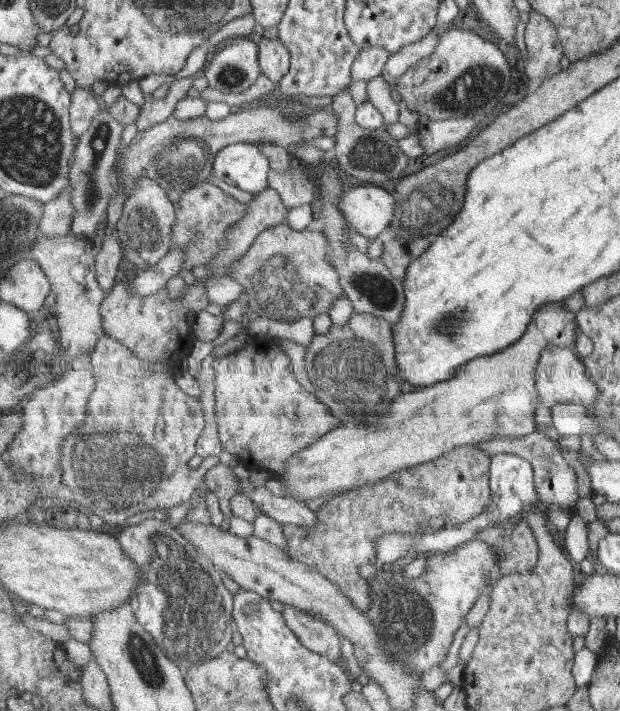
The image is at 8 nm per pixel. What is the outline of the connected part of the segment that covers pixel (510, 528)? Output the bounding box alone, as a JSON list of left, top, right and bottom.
[479,519,540,575]

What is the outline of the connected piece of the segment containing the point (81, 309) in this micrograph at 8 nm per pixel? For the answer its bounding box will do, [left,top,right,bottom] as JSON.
[31,235,106,373]

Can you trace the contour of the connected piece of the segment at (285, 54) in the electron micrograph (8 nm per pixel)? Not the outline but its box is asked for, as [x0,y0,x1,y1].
[259,38,292,85]

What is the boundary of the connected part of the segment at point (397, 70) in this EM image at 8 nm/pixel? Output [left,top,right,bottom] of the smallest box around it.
[381,30,439,86]

